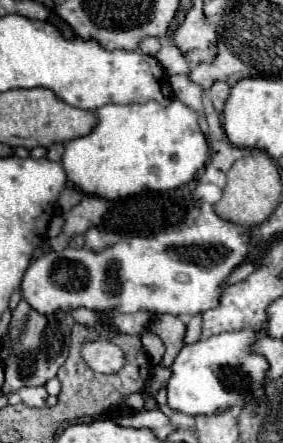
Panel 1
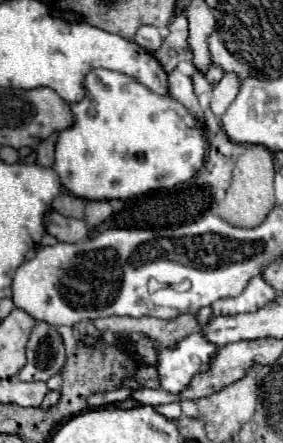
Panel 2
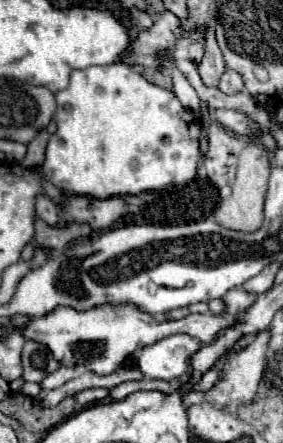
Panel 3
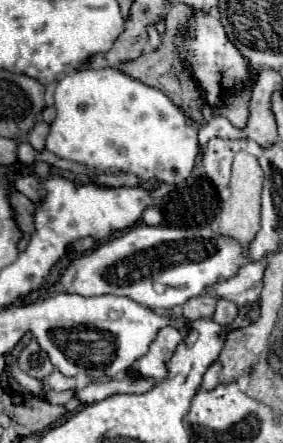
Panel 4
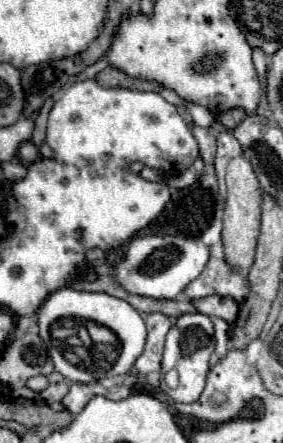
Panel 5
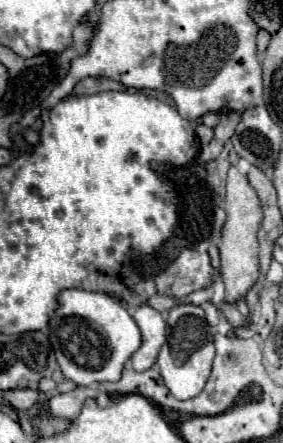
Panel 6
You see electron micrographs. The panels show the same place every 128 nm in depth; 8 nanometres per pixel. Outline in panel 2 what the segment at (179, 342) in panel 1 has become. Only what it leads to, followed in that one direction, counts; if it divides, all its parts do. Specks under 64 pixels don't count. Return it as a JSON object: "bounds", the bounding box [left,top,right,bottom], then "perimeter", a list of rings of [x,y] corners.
{"bounds":[94,314,198,346],"perimeter":[[[180,314],[172,320],[152,318],[152,316],[144,316],[144,318],[110,316],[110,318],[98,318],[94,326],[102,334],[114,334],[114,336],[124,334],[124,332],[126,334],[144,332],[146,336],[156,340],[160,346],[172,346],[176,344],[176,340],[182,340],[184,336],[196,332],[198,320],[196,320],[196,314]]]}

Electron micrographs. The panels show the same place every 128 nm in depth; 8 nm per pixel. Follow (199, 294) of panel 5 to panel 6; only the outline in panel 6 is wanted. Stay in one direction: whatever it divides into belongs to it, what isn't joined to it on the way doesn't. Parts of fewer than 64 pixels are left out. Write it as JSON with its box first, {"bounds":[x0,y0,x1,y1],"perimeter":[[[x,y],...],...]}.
{"bounds":[156,250,212,298],"perimeter":[[[184,250],[170,266],[168,272],[156,276],[156,290],[162,296],[186,298],[190,292],[206,288],[212,282],[212,264],[208,252]]]}

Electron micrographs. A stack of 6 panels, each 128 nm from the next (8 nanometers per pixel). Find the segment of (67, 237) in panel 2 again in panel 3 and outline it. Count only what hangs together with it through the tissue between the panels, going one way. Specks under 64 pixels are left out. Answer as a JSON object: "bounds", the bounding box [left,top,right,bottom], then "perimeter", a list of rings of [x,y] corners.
{"bounds":[36,194,58,226],"perimeter":[[[40,194],[36,196],[36,214],[50,226],[58,226],[58,212],[56,212],[56,206],[54,202],[46,196],[46,194]]]}

